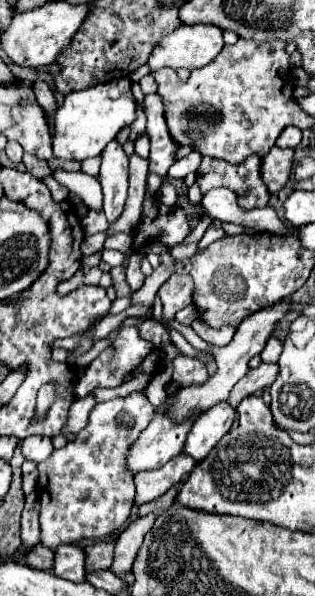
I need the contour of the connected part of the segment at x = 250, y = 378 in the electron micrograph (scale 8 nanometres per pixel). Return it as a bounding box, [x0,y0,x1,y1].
[230,363,278,407]

